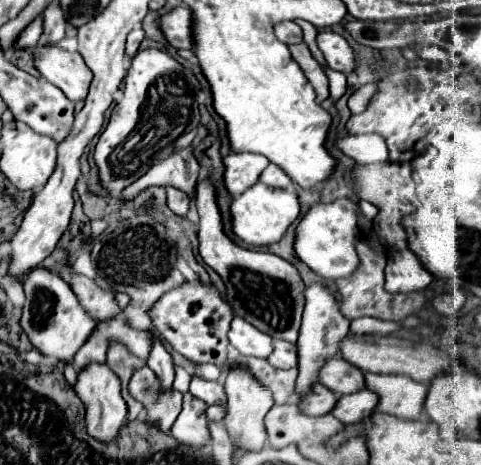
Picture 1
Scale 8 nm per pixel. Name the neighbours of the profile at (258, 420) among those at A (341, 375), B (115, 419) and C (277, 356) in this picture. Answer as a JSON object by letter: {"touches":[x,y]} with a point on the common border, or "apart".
{"A":"apart","B":"apart","C":"apart"}

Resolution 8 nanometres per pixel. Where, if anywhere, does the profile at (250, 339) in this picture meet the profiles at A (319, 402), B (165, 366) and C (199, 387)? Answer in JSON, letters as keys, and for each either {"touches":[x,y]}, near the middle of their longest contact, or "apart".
{"A":"apart","B":"apart","C":"apart"}

